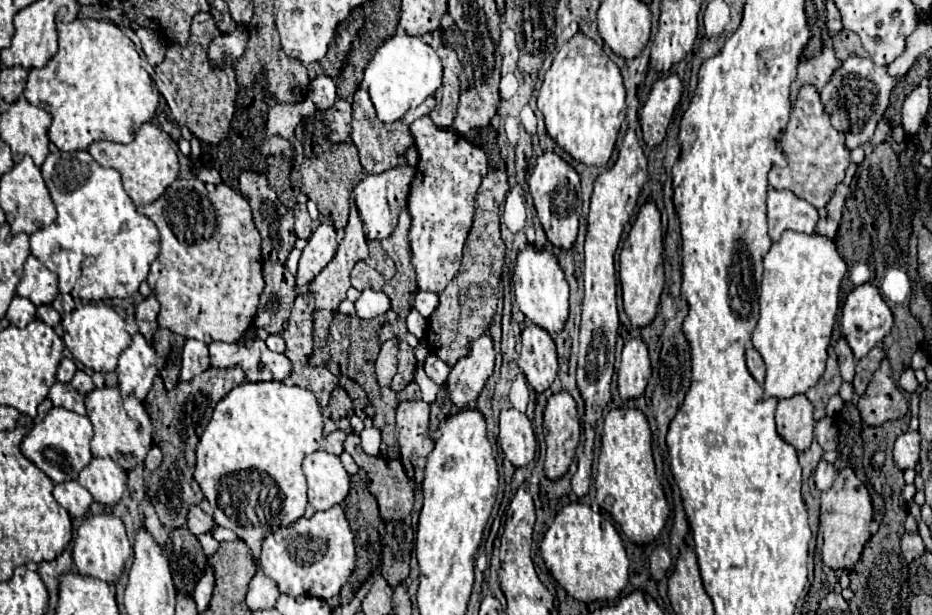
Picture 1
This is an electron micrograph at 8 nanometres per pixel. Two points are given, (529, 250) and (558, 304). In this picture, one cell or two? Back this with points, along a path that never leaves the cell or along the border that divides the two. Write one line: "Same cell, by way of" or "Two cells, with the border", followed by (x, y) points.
Same cell, by way of (548, 290)

